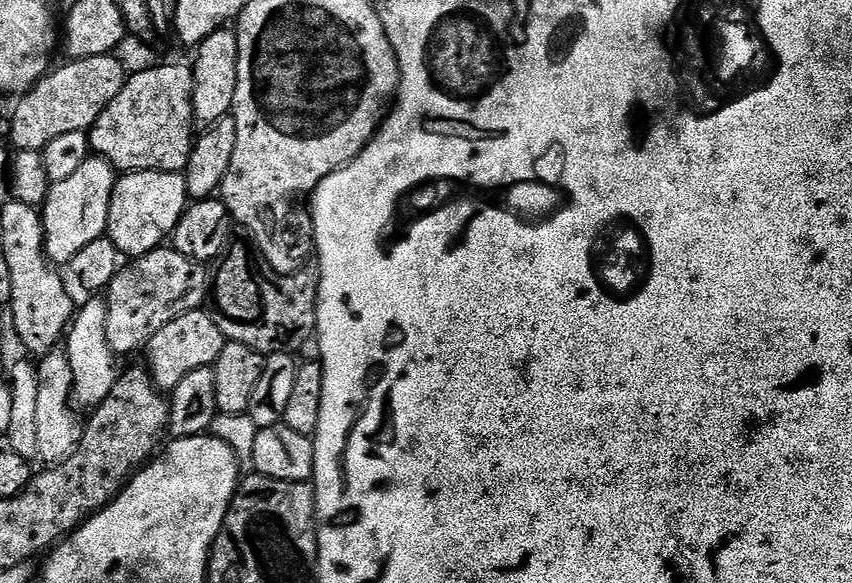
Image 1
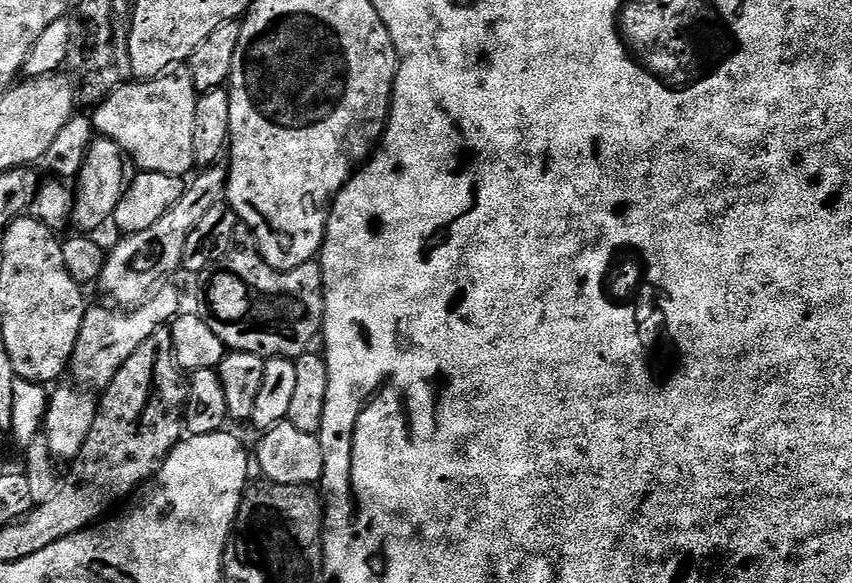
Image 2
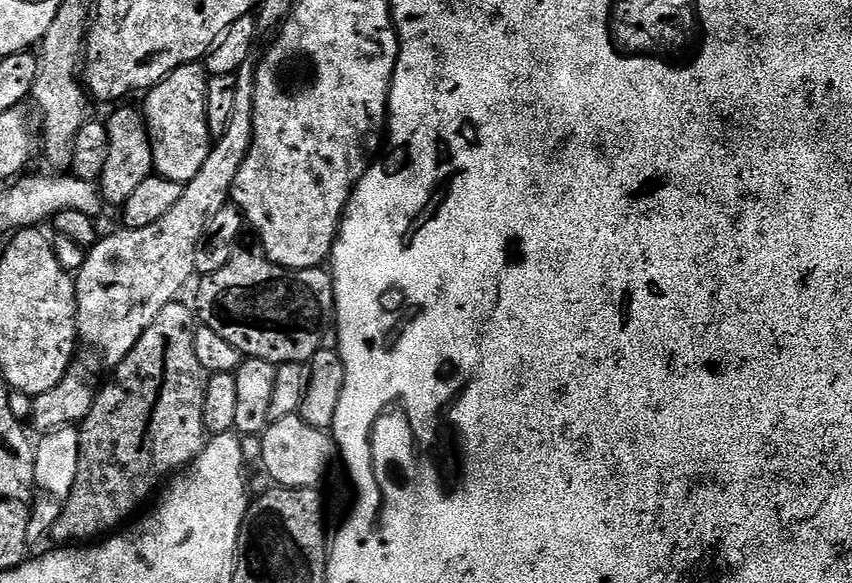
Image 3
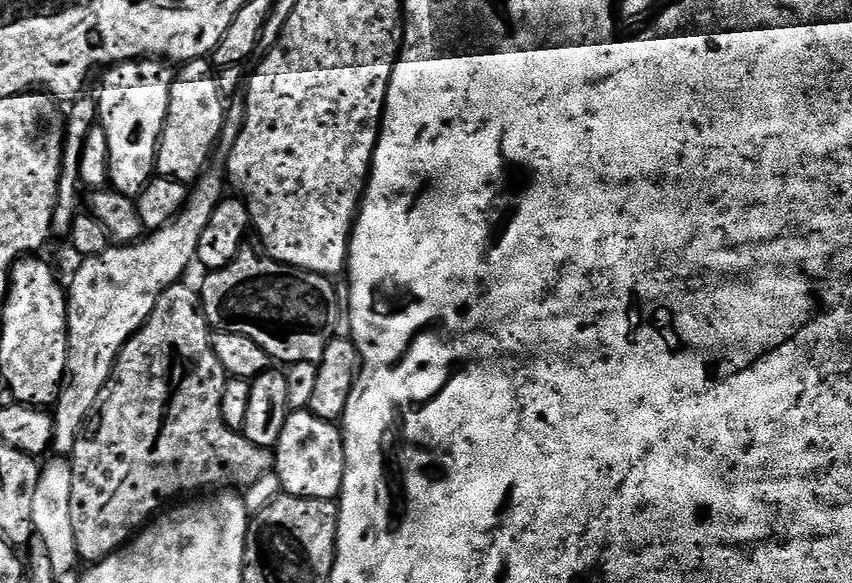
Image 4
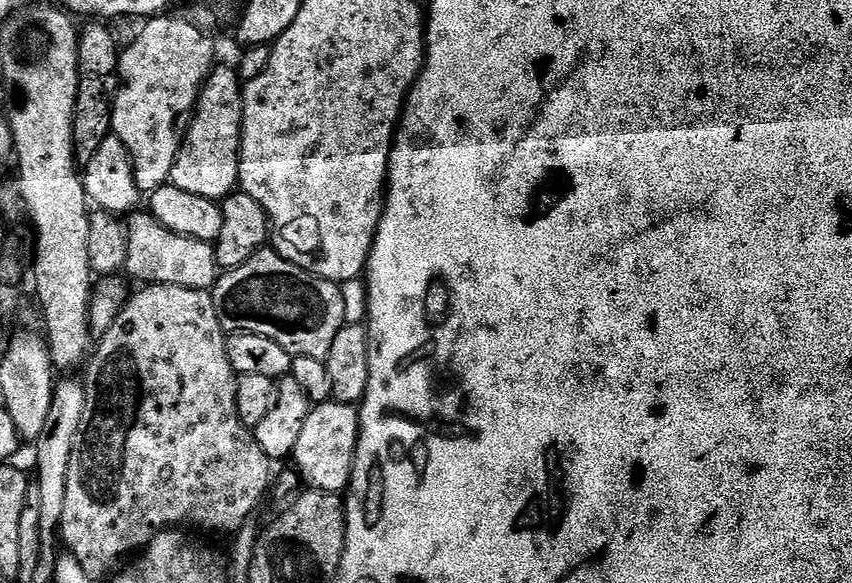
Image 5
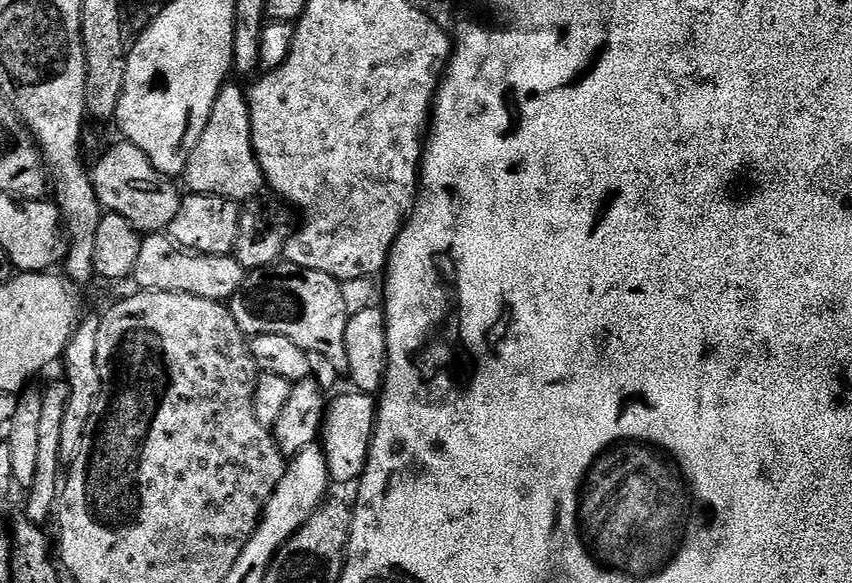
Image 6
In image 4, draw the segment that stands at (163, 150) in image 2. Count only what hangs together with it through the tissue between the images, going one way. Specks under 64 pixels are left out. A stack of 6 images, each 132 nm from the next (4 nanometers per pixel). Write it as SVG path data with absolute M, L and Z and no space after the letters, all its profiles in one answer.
M207 59L187 61L183 68L184 73L181 76L179 73L179 76L173 81L170 106L168 107L168 123L166 125L167 175L173 180L180 180L183 184L191 185L204 175L209 167L208 159L211 158L212 151L215 150L216 144L218 148L221 143L226 127L226 97L220 90L220 81L213 65Z

